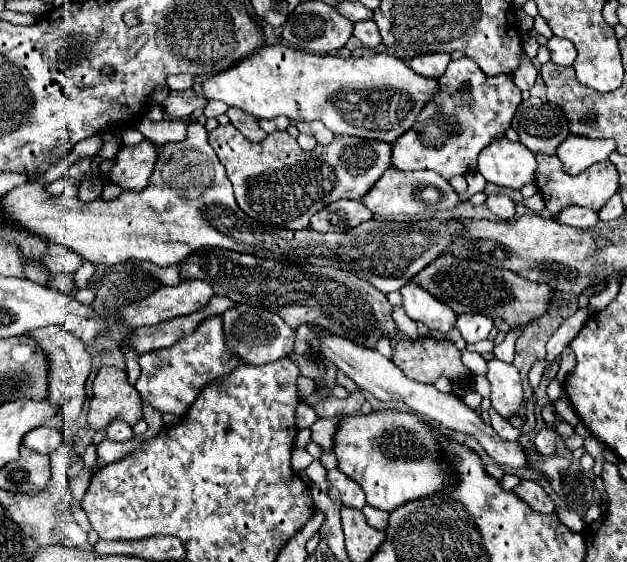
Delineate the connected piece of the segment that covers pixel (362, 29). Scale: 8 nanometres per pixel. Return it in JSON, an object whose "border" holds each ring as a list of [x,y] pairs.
{"border":[[[358,21],[354,23],[354,37],[358,37],[364,45],[364,49],[372,49],[380,43],[380,35],[378,35],[378,27],[374,21]]]}

